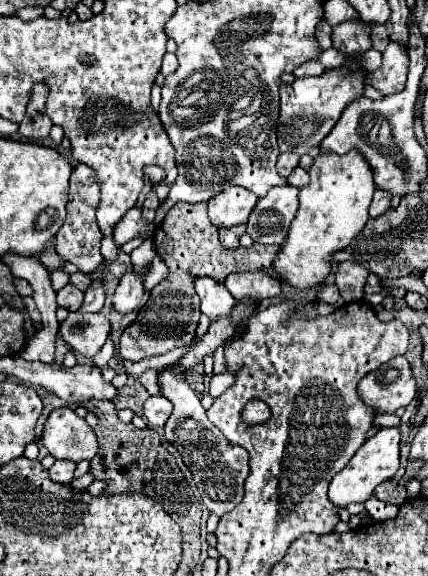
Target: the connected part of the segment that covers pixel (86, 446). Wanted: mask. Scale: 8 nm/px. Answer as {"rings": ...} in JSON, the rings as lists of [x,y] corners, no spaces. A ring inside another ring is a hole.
{"rings":[[[57,408],[49,414],[41,442],[49,454],[63,460],[91,460],[97,454],[93,428],[71,408]]]}

